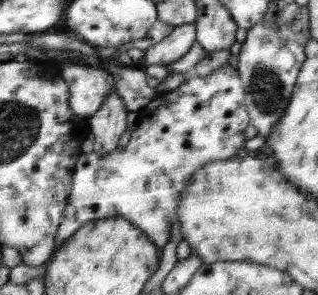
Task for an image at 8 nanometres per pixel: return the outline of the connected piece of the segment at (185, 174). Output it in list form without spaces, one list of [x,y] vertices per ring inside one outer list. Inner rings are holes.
[[[223,65],[209,76],[197,76],[195,70],[183,73],[184,82],[179,88],[161,90],[151,104],[139,111],[138,122],[131,138],[123,149],[99,156],[95,151],[83,153],[74,171],[73,187],[68,196],[62,224],[56,235],[56,248],[71,238],[85,223],[94,220],[121,217],[137,225],[145,235],[163,248],[169,241],[169,227],[176,221],[176,210],[182,199],[182,190],[188,187],[190,176],[207,163],[235,157],[245,144],[245,129],[250,116],[244,103],[245,89],[237,69]]]

